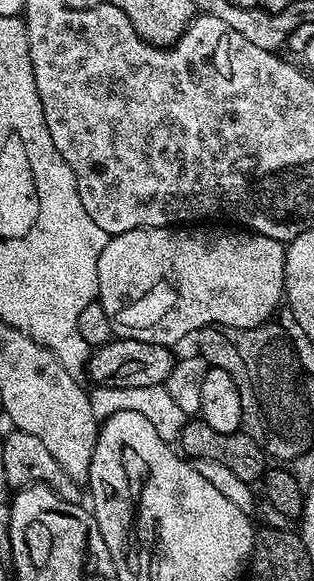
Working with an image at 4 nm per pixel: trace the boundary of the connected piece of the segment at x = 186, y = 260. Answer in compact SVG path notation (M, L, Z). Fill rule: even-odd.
M140 228L110 236L97 263L97 300L110 319L114 337L177 346L184 336L192 337L202 328L258 328L274 317L273 312L284 299L284 243L249 230L212 232L209 228Z

